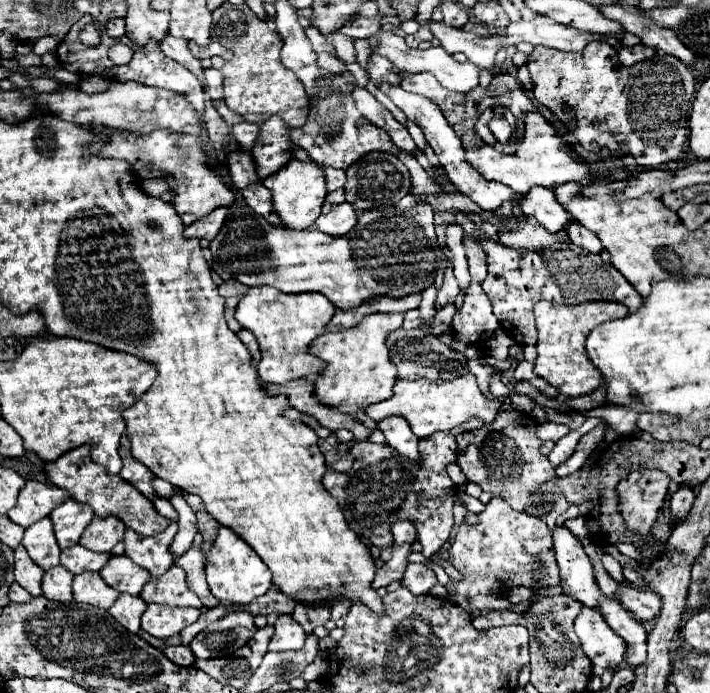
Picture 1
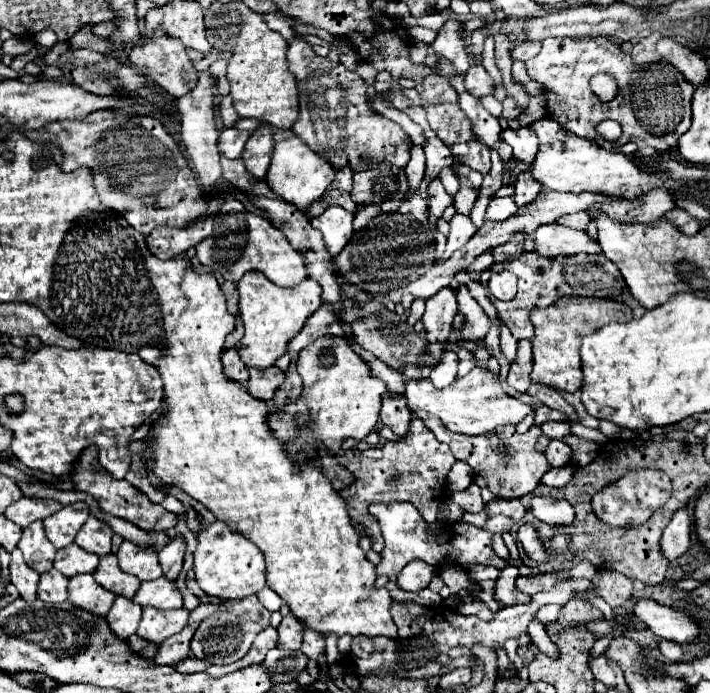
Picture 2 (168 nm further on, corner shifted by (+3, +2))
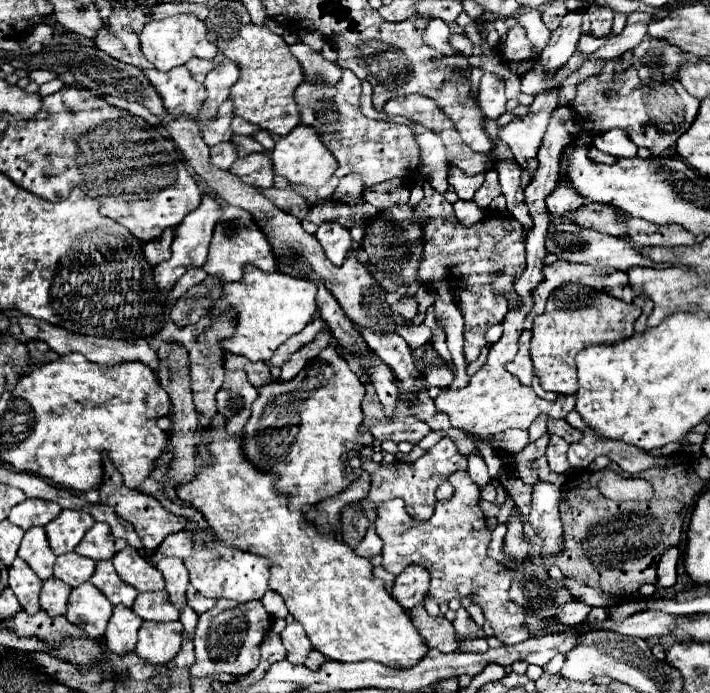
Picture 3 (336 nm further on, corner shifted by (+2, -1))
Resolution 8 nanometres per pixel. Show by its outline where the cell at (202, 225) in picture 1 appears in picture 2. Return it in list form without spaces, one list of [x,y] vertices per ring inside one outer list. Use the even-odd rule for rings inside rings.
[[[215,215],[205,217],[197,225],[191,227],[159,227],[151,235],[147,235],[149,251],[159,259],[171,259],[179,253],[185,253],[189,247],[195,247],[199,241],[211,235]]]

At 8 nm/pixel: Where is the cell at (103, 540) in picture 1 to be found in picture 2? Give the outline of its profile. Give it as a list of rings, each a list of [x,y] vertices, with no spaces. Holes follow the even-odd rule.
[[[89,515],[85,525],[79,529],[75,543],[89,553],[107,555],[111,551],[111,537],[113,537],[111,527],[105,521]]]

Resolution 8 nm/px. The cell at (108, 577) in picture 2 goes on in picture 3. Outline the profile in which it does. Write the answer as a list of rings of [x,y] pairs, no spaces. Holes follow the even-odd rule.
[[[102,560],[96,564],[96,572],[92,574],[90,584],[94,584],[114,606],[122,604],[122,606],[132,608],[132,602],[138,594],[132,586],[128,586],[120,580],[120,576],[116,574],[110,560]]]

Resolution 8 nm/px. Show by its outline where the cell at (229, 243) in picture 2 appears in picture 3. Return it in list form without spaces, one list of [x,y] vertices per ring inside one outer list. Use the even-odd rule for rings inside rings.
[[[224,204],[222,206],[222,220],[214,228],[210,254],[208,254],[208,260],[202,266],[202,270],[210,276],[220,278],[222,282],[238,282],[238,280],[242,280],[244,264],[254,264],[256,268],[260,268],[264,272],[276,272],[276,260],[272,256],[270,244],[268,244],[266,236],[260,234],[260,228],[252,220],[250,212],[246,212],[238,206]]]

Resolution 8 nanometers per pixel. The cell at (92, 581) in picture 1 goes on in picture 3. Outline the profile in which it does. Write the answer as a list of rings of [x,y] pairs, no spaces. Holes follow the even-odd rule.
[[[84,582],[82,586],[72,588],[66,618],[70,624],[84,630],[90,640],[100,640],[104,638],[112,610],[114,606],[110,600],[100,594],[90,582]]]

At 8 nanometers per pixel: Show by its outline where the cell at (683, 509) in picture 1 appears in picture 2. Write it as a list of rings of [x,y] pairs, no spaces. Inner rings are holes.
[[[683,507],[673,513],[669,525],[663,531],[663,537],[661,537],[663,555],[669,561],[681,557],[689,549],[689,537],[691,537],[691,515],[689,515],[689,509]]]

